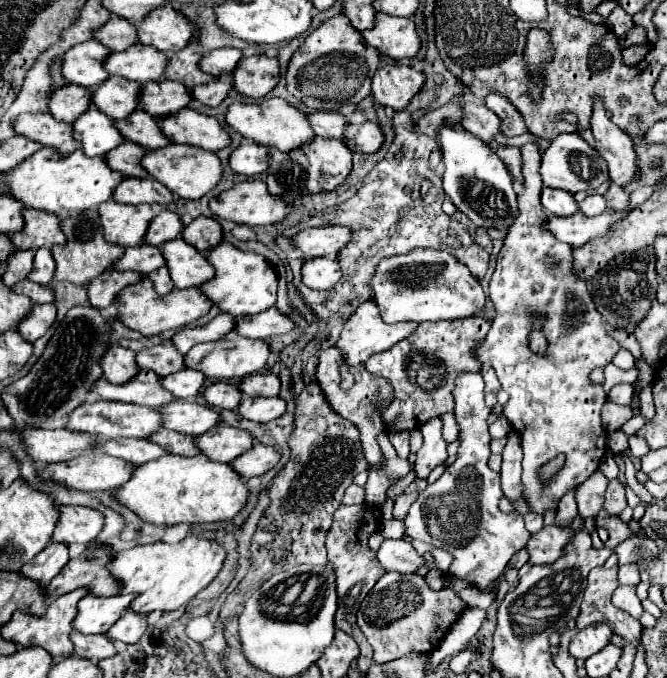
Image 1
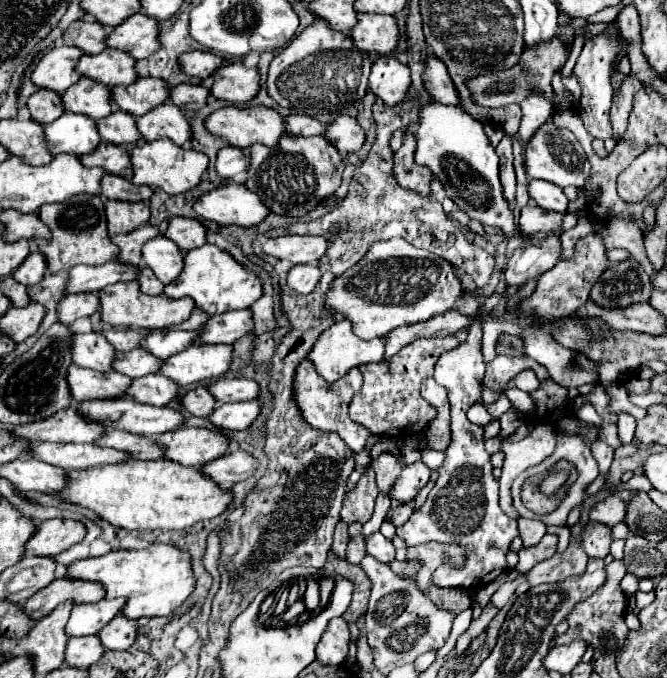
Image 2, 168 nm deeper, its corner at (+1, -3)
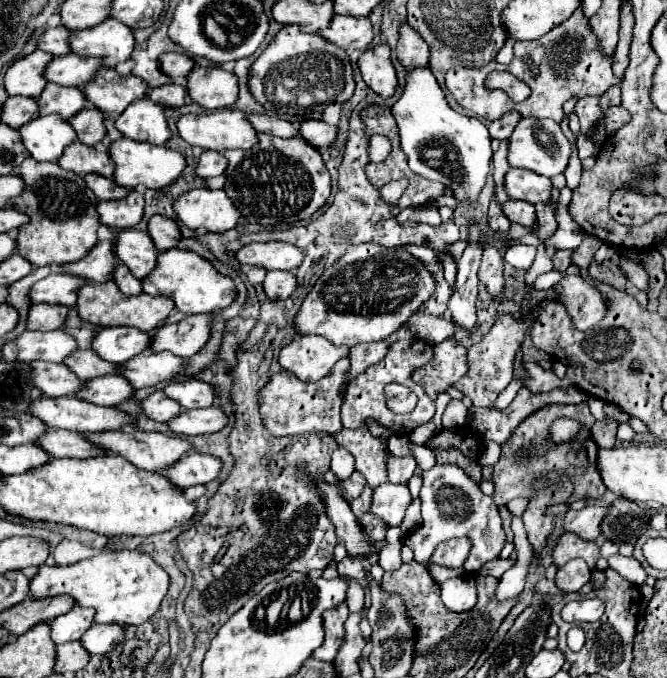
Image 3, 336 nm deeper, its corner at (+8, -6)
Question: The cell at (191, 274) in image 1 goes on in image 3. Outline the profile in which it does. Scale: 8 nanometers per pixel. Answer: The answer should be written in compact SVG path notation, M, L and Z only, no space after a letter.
M129 229L119 231L115 237L115 255L121 259L137 279L145 279L157 267L157 255L151 237L147 233Z

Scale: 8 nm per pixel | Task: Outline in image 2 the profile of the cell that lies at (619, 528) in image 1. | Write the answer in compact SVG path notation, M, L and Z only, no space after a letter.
M588 522L580 534L580 542L590 558L606 558L610 554L612 532L604 524Z

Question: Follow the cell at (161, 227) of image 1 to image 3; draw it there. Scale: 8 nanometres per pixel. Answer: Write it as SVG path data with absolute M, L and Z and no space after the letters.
M99 241L95 245L95 251L89 251L85 259L63 265L61 271L85 277L91 283L105 283L111 281L115 265L117 265L115 241Z

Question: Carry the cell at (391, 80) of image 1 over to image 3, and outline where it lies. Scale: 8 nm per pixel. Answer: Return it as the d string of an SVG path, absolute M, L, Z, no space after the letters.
M379 45L373 49L367 49L359 57L359 71L363 75L363 81L383 99L393 97L397 89L397 73L389 57L389 47Z

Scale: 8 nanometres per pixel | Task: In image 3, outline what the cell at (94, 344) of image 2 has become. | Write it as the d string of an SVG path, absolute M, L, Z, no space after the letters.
M25 331L19 339L3 347L3 359L53 361L63 363L77 351L77 341L65 331Z

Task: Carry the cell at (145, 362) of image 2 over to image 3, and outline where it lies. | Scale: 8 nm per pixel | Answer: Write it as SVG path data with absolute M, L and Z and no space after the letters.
M79 349L75 355L71 355L71 359L67 359L65 365L69 365L71 371L75 371L75 375L79 375L81 379L95 379L101 375L121 373L121 365L101 359L93 349Z

